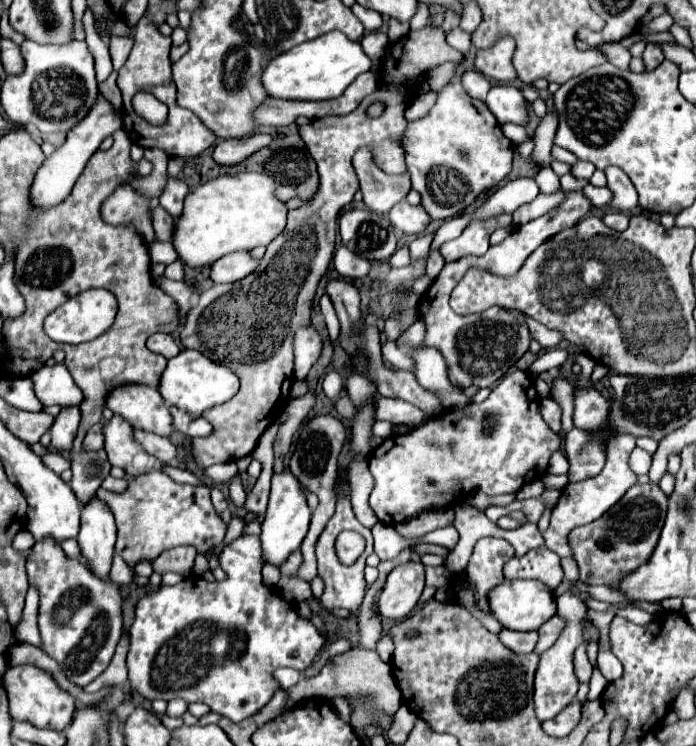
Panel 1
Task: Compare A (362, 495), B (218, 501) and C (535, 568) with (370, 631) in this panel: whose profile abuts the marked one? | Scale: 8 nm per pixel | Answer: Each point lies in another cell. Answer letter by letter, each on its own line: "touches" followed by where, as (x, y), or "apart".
A: apart
B: apart
C: apart

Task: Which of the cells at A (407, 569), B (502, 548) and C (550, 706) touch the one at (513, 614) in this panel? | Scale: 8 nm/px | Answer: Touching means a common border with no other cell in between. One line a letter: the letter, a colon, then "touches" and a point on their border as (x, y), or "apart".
A: apart
B: touches (487, 594)
C: touches (556, 605)

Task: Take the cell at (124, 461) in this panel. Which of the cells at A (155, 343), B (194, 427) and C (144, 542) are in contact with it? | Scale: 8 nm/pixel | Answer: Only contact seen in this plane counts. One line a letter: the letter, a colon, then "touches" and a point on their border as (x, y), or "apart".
A: apart
B: apart
C: touches (143, 475)

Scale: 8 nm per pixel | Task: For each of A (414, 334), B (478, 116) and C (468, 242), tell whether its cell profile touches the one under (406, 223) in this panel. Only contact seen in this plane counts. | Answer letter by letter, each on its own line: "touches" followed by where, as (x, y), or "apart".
A: apart
B: touches (426, 211)
C: apart

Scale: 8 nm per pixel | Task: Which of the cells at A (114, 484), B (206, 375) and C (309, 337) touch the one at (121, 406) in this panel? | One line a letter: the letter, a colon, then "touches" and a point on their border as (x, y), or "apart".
A: apart
B: touches (162, 397)
C: apart

